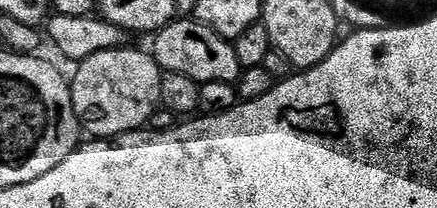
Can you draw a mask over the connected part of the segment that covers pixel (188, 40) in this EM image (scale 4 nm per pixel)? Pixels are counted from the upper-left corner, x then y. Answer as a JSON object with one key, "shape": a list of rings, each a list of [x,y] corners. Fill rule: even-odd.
{"shape":[[[193,17],[177,19],[163,27],[153,39],[152,54],[163,72],[184,73],[184,77],[192,77],[192,81],[200,85],[208,81],[237,84],[238,76],[244,70],[240,61],[236,61],[233,42],[220,37]]]}

